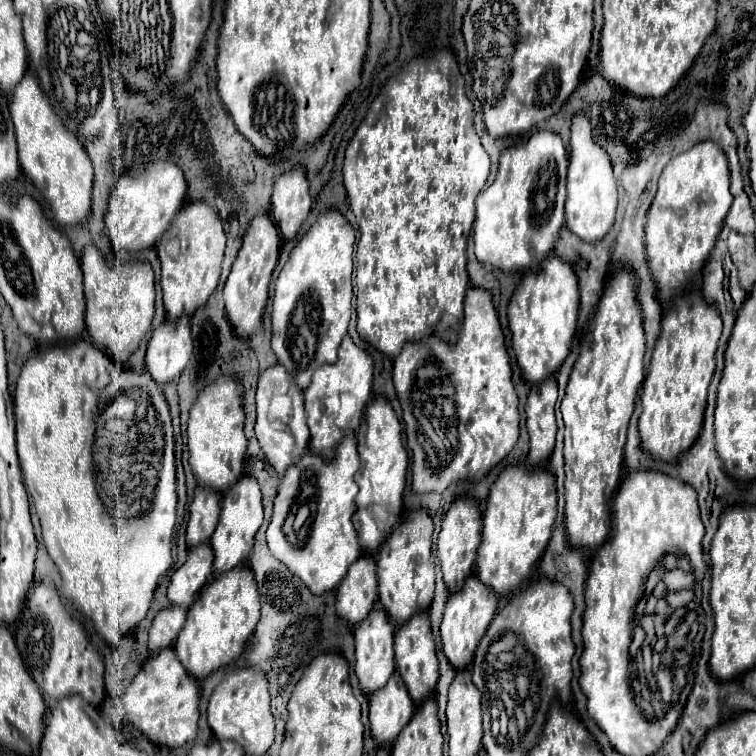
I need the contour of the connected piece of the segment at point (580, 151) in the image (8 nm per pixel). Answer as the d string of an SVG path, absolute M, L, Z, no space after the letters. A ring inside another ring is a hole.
M584 113L572 117L570 129L570 157L568 157L568 177L566 177L566 225L572 233L584 241L600 241L614 223L616 213L616 179L612 175L610 157L592 137L590 119Z

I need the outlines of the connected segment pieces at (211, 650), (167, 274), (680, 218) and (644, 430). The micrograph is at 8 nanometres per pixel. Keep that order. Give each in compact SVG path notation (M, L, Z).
M242 563L238 569L230 569L230 573L216 575L214 581L202 589L200 597L188 609L186 625L174 643L174 651L190 675L204 679L218 667L238 659L246 639L254 633L258 619L260 593L254 581L254 571Z
M188 201L174 215L166 237L158 241L156 251L162 263L162 291L168 319L192 315L200 305L208 301L220 279L220 265L224 257L226 233L212 205L204 201Z
M696 143L686 153L670 159L664 167L646 221L646 257L660 299L672 297L704 267L730 205L730 171L718 143Z
M692 291L682 295L676 301L676 309L670 309L662 317L662 333L658 337L658 345L654 347L654 355L648 367L648 375L642 383L642 415L638 421L642 447L654 457L662 461L676 461L682 451L686 451L698 437L702 429L704 409L706 409L706 393L714 375L714 355L718 347L718 339L722 333L722 317L718 317L718 309L710 305L700 291Z

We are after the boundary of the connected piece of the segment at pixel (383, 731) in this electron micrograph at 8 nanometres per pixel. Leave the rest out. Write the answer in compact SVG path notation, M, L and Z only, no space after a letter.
M394 671L394 677L390 677L388 685L382 691L370 693L368 703L372 737L380 745L392 743L414 715L414 701L406 693L406 685L402 685L398 671Z

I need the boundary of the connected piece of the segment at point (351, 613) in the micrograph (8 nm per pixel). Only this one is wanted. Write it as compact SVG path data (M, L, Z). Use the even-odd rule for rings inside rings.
M362 555L354 561L354 565L350 565L338 587L336 611L350 627L356 627L366 619L366 613L374 607L376 597L376 561L370 555Z

